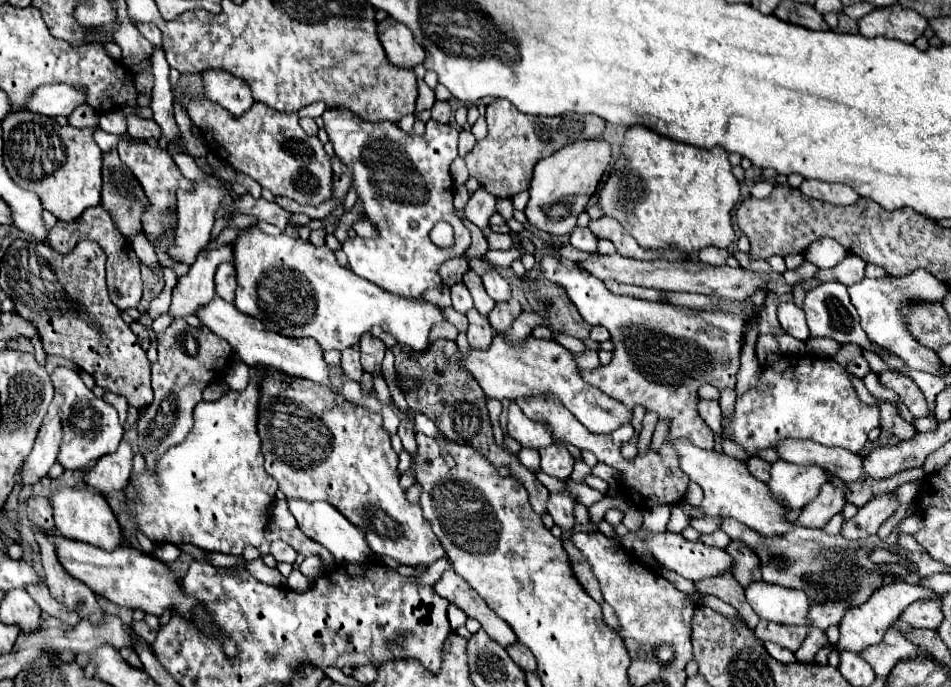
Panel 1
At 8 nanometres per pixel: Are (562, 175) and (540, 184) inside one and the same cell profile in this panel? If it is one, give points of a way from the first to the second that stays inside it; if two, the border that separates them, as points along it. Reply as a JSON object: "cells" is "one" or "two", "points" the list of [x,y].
{"cells":"one","points":[[551,177]]}

